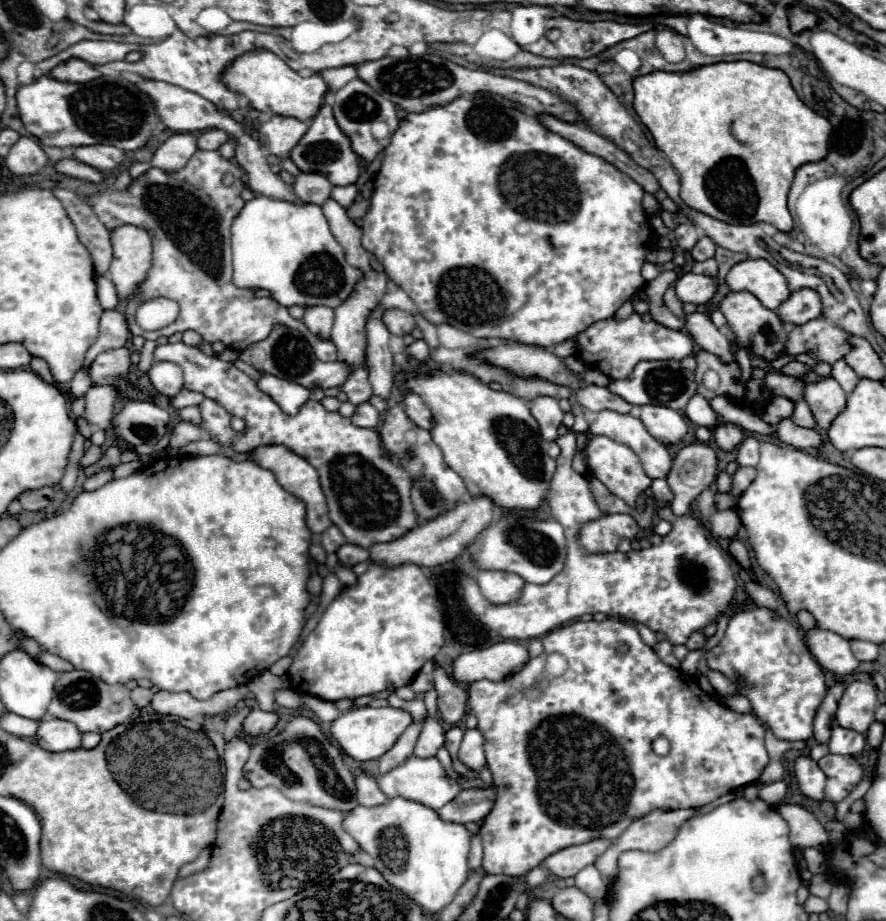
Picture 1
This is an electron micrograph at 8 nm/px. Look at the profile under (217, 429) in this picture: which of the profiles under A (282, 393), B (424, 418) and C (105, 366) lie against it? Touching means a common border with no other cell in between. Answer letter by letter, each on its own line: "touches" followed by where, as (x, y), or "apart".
A: apart
B: apart
C: apart

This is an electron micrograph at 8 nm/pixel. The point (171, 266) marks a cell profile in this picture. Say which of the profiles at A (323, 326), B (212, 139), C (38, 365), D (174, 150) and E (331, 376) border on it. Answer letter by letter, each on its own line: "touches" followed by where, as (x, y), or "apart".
A: touches (313, 332)
B: touches (207, 150)
C: apart
D: touches (176, 170)
E: touches (301, 334)

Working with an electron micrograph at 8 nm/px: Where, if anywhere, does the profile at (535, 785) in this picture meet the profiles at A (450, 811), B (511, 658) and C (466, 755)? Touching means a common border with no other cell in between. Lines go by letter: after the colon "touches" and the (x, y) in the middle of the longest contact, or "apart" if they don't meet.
A: touches (493, 805)
B: touches (502, 678)
C: touches (483, 745)

